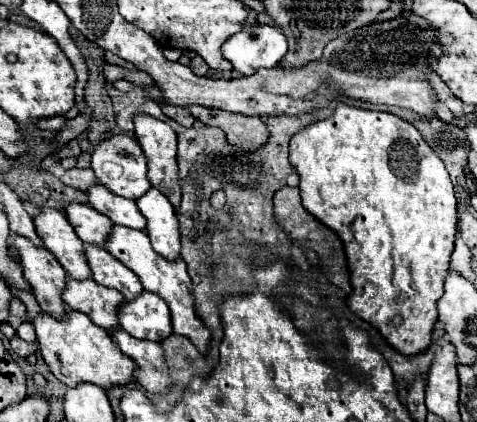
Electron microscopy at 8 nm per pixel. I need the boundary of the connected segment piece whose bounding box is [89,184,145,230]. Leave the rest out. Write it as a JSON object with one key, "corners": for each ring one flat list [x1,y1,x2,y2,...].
{"corners":[[101,184,89,188,89,204,101,214,105,214,113,224,145,230,145,218,141,218,135,200,115,196]]}

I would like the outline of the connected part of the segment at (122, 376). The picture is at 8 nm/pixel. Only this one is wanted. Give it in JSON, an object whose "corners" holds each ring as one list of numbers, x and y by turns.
{"corners":[[71,310,67,320,55,320,53,316,41,312,31,322,37,332,37,342,39,342,43,360,63,384,73,388,73,386,79,386,81,382,89,382,109,390,113,386,125,386,135,380,133,376,135,362,115,346,109,332,93,324,85,314]]}

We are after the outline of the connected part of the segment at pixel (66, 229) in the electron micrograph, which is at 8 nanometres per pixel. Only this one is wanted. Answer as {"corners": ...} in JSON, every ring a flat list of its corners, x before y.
{"corners":[[41,208,41,214,35,218,35,228,45,248,59,260,59,264,65,268,65,272,71,278,91,276,89,264,85,258,85,246,63,212]]}

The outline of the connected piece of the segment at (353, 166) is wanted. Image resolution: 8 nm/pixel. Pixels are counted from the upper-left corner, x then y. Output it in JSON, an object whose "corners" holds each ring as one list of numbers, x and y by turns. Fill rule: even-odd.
{"corners":[[341,102,331,118,313,122,311,126,303,128,301,132,293,136,289,158,291,158,291,166,295,168,295,172,301,178,299,190,301,190,301,200,303,200,305,210,313,214,319,222,323,222,327,228,331,228,345,246,352,288,351,294,346,298,349,310,361,320,367,320,371,326,375,326,375,330,379,330,385,342,391,344,391,348,395,348,399,354,413,356,413,354,421,354,421,350,427,350,431,346,431,332,437,322,437,300,443,294,443,282,445,282,445,274,449,272,451,252,453,252,455,234,457,234,457,200,455,200,453,184,449,180,445,164,433,154,433,150,427,146,427,142,409,122,397,116,391,116,387,112,369,112,369,110,361,110,355,106,341,104]]}

